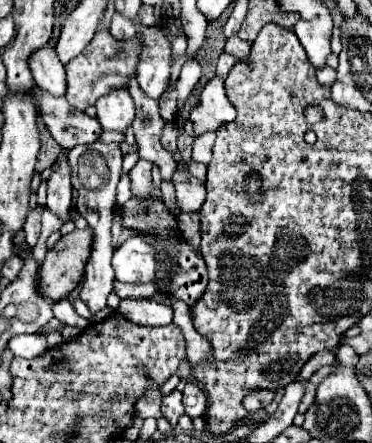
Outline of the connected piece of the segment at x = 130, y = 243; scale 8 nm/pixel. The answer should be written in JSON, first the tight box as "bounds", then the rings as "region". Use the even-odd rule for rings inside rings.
{"bounds":[115,233,157,283],"region":[[[145,233],[131,235],[115,249],[115,279],[123,283],[153,283],[157,271],[157,251]]]}

